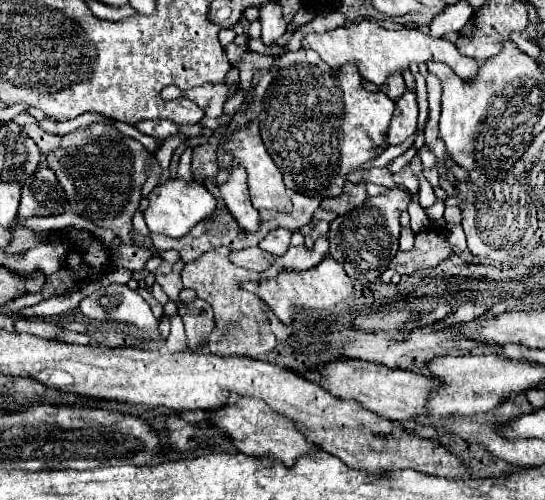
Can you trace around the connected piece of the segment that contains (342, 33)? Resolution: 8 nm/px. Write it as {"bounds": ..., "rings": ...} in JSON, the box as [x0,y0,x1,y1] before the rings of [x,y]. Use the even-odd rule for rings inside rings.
{"bounds":[303,21,479,85],"rings":[[[361,21],[361,23],[353,23],[349,27],[337,27],[333,31],[325,31],[325,33],[309,33],[303,37],[303,47],[305,49],[313,49],[321,55],[321,59],[325,63],[329,63],[331,67],[339,69],[345,63],[353,63],[357,65],[359,73],[375,83],[375,85],[383,85],[385,77],[389,73],[401,73],[403,69],[409,67],[411,61],[441,61],[445,65],[449,65],[461,79],[469,81],[477,77],[479,71],[479,63],[475,59],[463,57],[457,47],[451,41],[445,39],[435,39],[427,33],[421,33],[419,29],[397,29],[397,31],[389,31],[373,21]]]}

